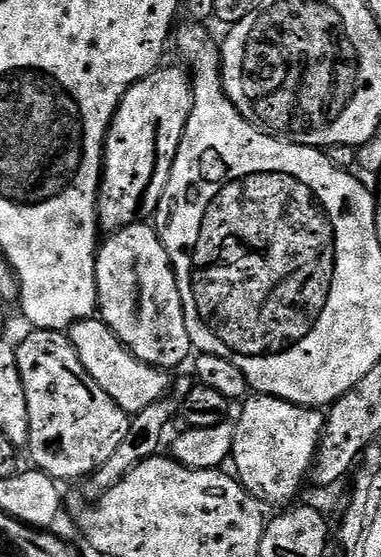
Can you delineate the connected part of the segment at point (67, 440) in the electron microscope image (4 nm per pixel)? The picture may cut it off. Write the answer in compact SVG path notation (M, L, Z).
M35 330L29 331L30 335L23 340L22 343L17 343L18 362L20 370L20 378L23 380L25 399L28 404L28 421L31 425L30 440L28 445L28 452L30 458L37 469L42 470L55 480L63 480L62 478L78 478L78 480L85 479L87 476L93 474L101 468L102 465L108 460L109 457L119 448L123 443L124 438L128 434L131 415L125 414L118 405L116 400L112 400L112 396L108 396L108 392L104 392L104 388L100 388L100 384L96 384L96 380L92 380L92 376L88 376L88 368L84 368L84 364L80 364L80 356L76 356L76 348L72 344L69 333L61 330Z

